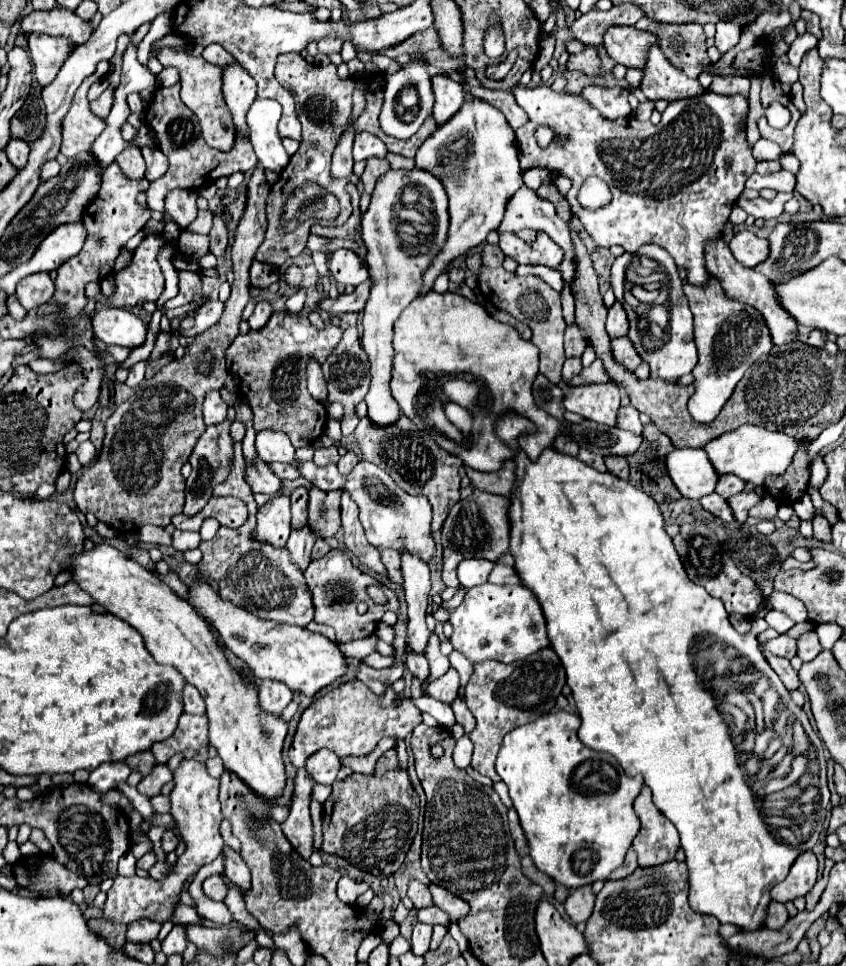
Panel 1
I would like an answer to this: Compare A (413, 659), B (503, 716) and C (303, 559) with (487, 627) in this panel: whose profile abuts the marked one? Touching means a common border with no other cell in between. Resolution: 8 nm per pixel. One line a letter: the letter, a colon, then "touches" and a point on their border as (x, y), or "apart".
A: apart
B: touches (511, 661)
C: apart

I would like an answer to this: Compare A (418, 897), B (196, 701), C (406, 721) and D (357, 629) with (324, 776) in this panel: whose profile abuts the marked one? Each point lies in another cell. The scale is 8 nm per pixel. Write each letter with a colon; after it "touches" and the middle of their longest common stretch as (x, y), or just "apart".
A: apart
B: apart
C: touches (318, 750)
D: apart

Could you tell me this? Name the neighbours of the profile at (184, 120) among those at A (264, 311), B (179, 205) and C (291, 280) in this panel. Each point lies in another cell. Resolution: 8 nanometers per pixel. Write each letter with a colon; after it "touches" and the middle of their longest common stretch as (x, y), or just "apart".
A: apart
B: touches (165, 204)
C: apart

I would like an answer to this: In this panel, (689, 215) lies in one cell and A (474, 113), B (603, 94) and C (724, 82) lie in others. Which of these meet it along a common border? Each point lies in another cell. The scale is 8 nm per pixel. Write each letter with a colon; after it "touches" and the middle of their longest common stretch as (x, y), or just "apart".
A: touches (518, 152)
B: touches (600, 112)
C: touches (730, 94)

